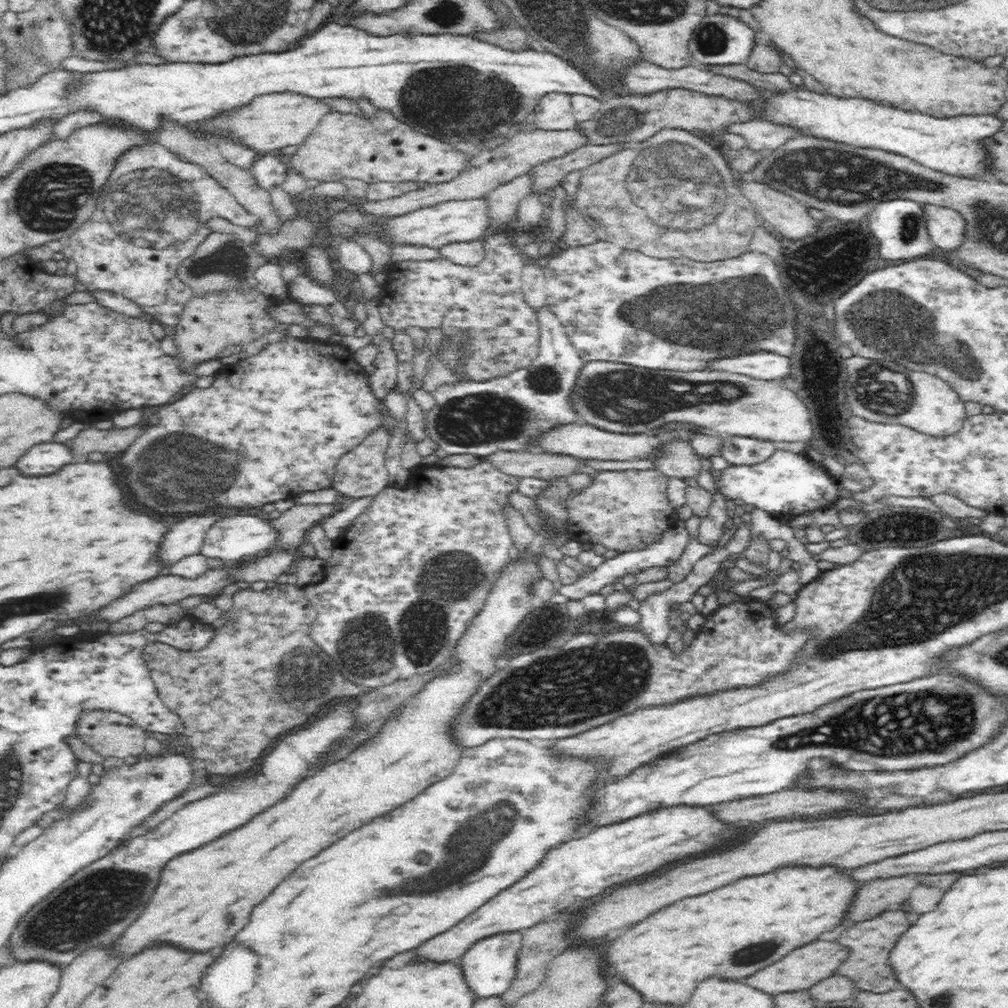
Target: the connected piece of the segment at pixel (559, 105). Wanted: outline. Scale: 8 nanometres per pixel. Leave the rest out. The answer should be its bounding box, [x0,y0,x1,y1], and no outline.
[534,92,577,131]

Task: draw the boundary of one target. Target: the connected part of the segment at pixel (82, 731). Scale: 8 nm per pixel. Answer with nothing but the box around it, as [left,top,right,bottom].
[75,708,148,759]

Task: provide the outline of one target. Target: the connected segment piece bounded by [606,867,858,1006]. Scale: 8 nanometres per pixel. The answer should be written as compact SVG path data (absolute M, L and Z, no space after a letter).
M834 867L778 868L778 872L770 872L770 874L764 874L764 876L748 876L748 878L744 878L744 880L738 880L736 884L728 884L728 886L724 886L724 888L720 888L720 890L714 890L714 892L708 892L708 894L704 894L704 896L680 900L680 902L676 902L676 904L672 904L672 906L668 906L668 908L658 910L656 914L648 916L648 920L636 924L636 926L630 928L626 934L622 934L622 936L618 936L616 940L612 940L612 944L606 948L606 964L608 964L610 970L614 970L612 976L616 974L616 976L620 976L622 982L632 984L632 988L634 988L636 992L640 992L646 1002L682 1006L682 1004L690 998L690 994L694 992L694 988L696 988L702 980L712 978L712 976L714 976L714 978L722 978L722 980L738 980L738 978L752 976L754 972L758 972L758 970L762 970L762 968L774 964L774 962L780 960L780 958L784 958L788 952L796 950L798 946L804 946L804 944L816 940L822 932L836 928L836 926L842 922L844 912L846 912L846 908L848 908L848 904L850 904L850 900L852 900L852 896L854 896L854 892L856 892L858 887L854 885L854 881L852 881L848 875L844 875L842 871L843 870Z

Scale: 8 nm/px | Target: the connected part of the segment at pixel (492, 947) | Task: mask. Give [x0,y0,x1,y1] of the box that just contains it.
[458,932,521,1000]

